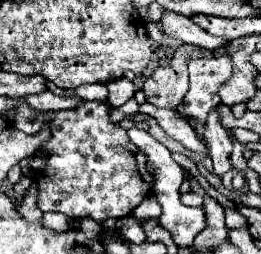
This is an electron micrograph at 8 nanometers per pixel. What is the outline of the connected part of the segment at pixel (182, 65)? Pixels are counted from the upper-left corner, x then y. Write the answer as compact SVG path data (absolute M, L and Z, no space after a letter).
M182 44L174 54L168 66L158 66L152 76L144 82L142 90L146 94L146 102L158 108L176 108L184 94L188 92L188 70L190 60L212 58L214 50L204 50Z

